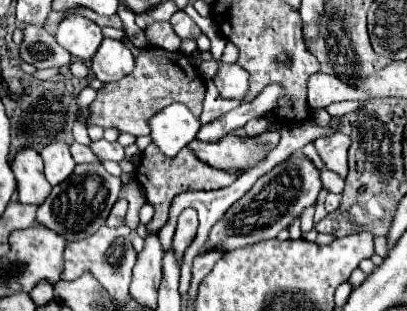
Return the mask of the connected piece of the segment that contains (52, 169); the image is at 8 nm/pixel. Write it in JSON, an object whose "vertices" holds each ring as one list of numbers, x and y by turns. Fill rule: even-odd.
{"vertices":[[65,143,47,145,41,151,41,157,43,157,43,163,45,163,45,177,51,185,59,185,75,169,75,161,69,153,69,145,65,145]]}

